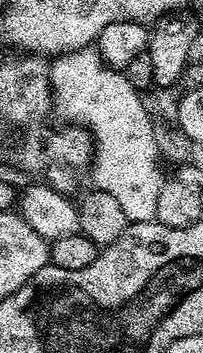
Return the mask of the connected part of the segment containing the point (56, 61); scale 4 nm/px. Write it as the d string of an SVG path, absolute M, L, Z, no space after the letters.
M82 47L53 58L50 63L52 110L57 120L85 127L92 135L94 158L90 164L95 190L110 193L122 205L129 223L155 220L162 182L160 150L144 108L141 92L126 81L123 70L108 66L99 51Z

